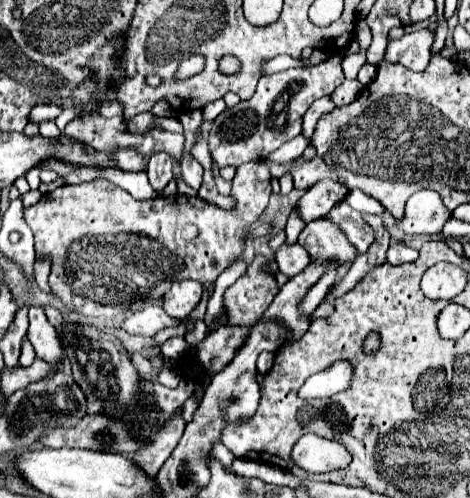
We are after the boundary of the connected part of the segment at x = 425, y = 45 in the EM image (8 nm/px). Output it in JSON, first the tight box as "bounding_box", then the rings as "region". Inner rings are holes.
{"bounding_box":[384,29,434,71],"region":[[[428,29],[410,31],[402,39],[388,43],[384,61],[400,63],[412,71],[422,71],[430,63],[432,41],[434,41],[434,35]]]}

